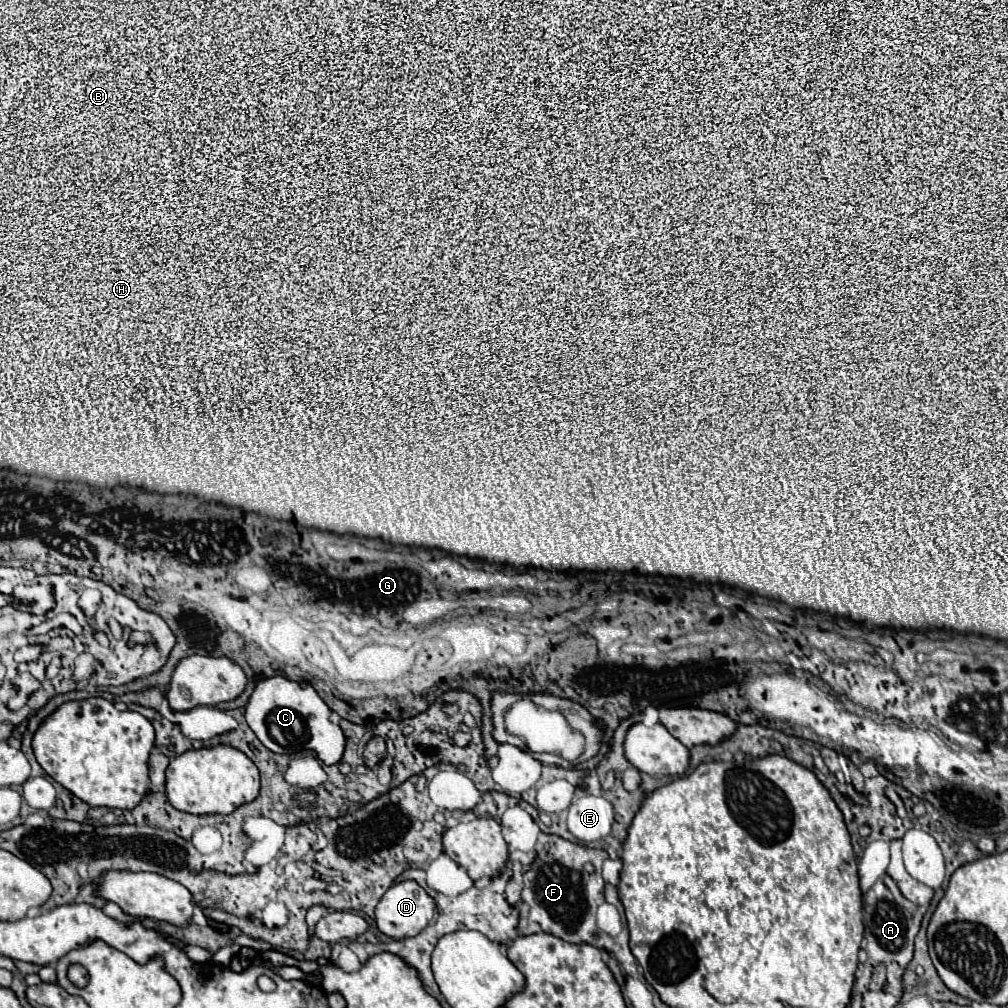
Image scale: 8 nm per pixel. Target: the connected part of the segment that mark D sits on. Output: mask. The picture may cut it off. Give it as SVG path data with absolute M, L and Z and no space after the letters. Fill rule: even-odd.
M394 884L376 906L378 930L394 940L420 934L434 918L434 900L416 884Z

